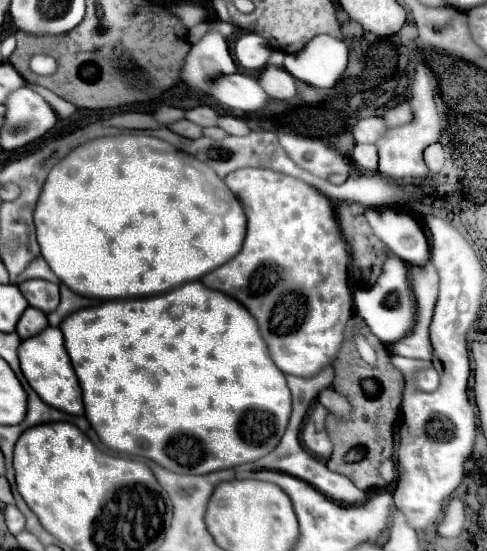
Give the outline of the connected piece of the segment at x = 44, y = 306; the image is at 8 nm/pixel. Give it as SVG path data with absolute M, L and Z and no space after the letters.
M28 279L18 285L22 295L28 299L28 303L44 313L52 313L58 307L60 295L58 285L44 281L44 279Z

